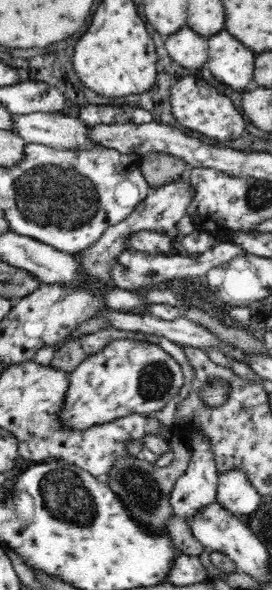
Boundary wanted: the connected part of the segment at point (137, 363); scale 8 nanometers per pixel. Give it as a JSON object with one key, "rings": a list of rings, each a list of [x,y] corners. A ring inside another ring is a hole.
{"rings":[[[114,339],[70,372],[62,422],[70,430],[88,430],[131,414],[152,414],[164,409],[184,382],[180,364],[162,347],[139,340]]]}

